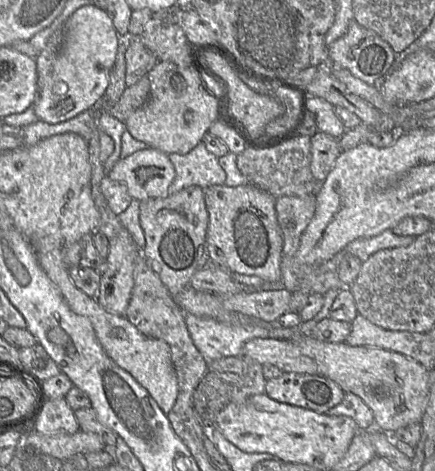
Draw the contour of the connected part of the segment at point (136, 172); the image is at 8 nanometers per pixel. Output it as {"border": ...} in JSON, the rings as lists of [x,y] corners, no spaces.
{"border":[[[155,148],[138,150],[120,158],[107,176],[127,187],[132,199],[166,198],[175,178],[168,154]]]}

